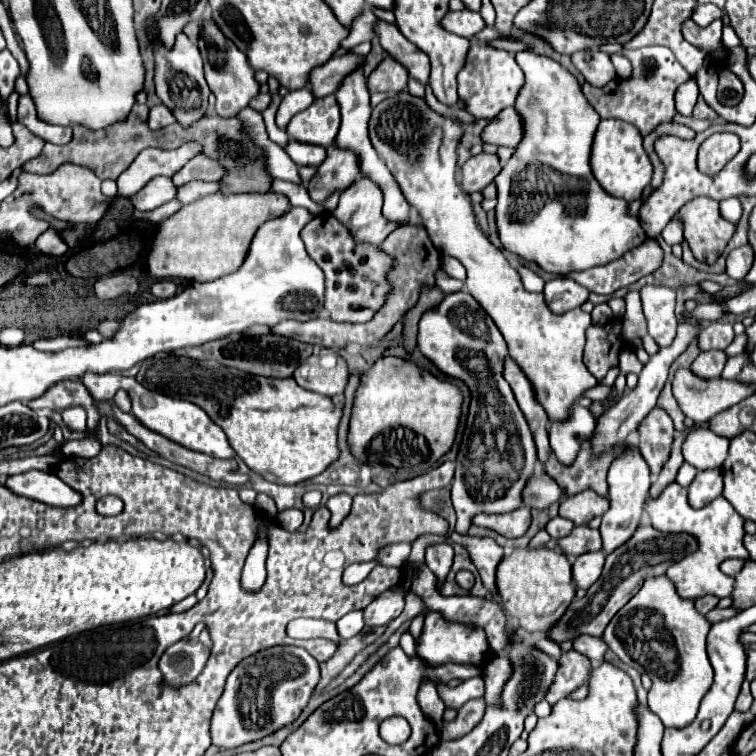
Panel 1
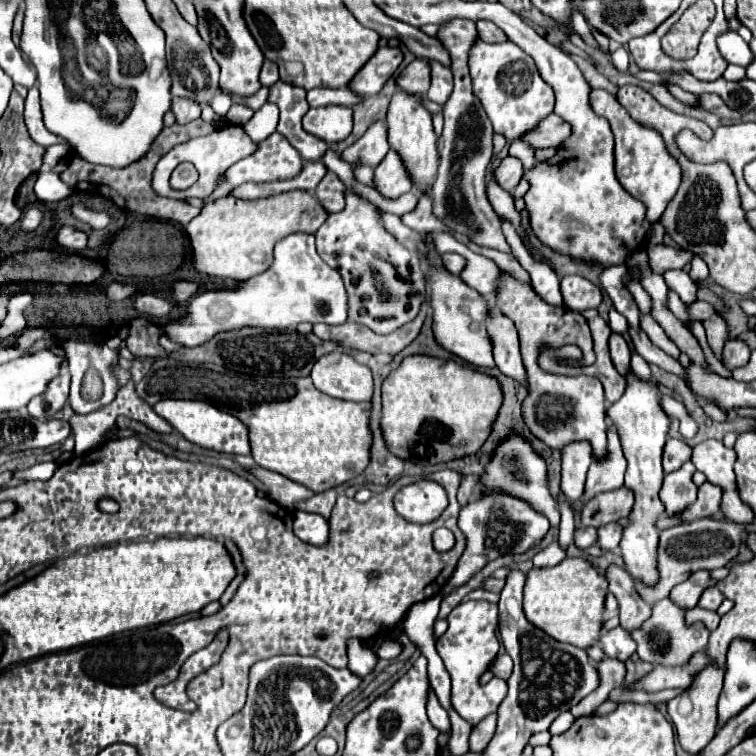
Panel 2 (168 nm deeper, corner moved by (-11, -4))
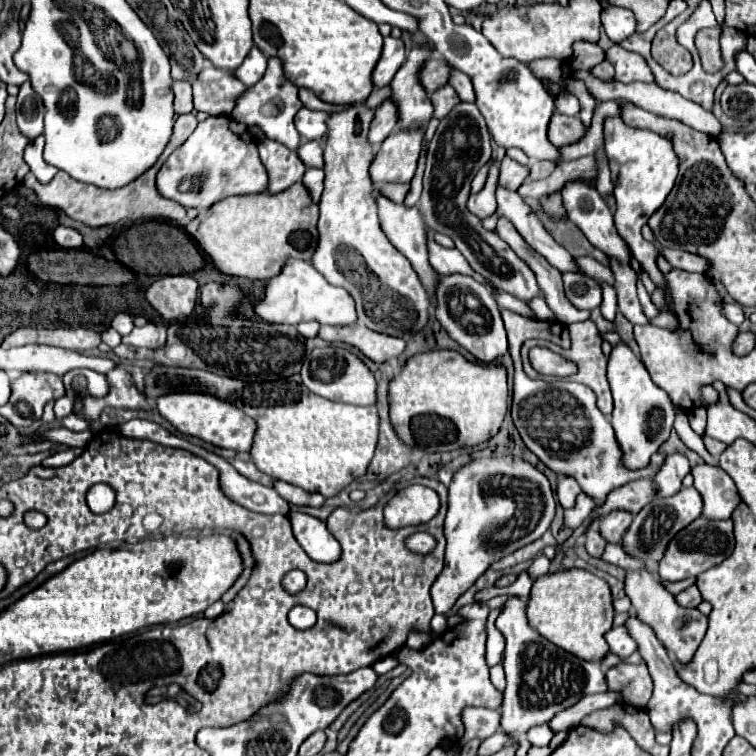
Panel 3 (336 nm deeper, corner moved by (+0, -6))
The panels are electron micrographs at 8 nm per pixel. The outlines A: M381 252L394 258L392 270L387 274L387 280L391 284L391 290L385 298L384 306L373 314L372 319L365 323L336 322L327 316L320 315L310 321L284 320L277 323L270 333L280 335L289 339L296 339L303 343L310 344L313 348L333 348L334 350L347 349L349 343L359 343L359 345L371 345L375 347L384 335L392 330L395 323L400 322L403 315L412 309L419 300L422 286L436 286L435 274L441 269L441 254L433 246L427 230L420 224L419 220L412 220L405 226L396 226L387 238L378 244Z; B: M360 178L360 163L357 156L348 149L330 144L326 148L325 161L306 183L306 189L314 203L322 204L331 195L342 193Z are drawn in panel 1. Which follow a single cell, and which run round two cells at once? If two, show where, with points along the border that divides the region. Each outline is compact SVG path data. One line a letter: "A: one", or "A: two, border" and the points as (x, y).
A: one
B: one

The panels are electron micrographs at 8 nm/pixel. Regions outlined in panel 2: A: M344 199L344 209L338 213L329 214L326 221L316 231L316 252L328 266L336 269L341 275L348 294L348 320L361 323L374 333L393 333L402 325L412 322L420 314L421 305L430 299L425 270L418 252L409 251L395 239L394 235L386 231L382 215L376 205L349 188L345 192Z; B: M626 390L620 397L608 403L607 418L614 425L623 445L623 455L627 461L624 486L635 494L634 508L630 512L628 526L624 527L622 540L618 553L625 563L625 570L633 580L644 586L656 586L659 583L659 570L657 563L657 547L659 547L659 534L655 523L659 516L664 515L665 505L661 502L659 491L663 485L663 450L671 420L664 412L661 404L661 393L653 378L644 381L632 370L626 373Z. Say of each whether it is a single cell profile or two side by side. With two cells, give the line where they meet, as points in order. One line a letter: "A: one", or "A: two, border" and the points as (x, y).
A: one
B: one

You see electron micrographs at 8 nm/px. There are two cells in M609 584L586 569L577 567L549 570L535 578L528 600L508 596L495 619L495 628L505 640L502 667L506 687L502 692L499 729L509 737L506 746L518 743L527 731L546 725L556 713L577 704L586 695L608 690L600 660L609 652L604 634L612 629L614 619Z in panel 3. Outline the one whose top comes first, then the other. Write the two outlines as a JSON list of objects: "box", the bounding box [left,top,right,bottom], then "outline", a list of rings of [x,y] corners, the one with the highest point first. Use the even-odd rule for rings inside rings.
[{"box":[526,567,614,661],"outline":[[[577,567],[549,570],[535,578],[526,600],[526,620],[547,641],[585,661],[598,661],[609,652],[604,634],[614,619],[609,584],[586,569]]]},{"box":[494,596,608,746],"outline":[[[508,596],[494,625],[505,640],[502,667],[506,687],[502,692],[498,724],[509,737],[506,746],[518,743],[529,729],[548,724],[556,713],[577,704],[582,697],[608,690],[600,662],[585,661],[566,653],[529,626],[524,598]]]}]

